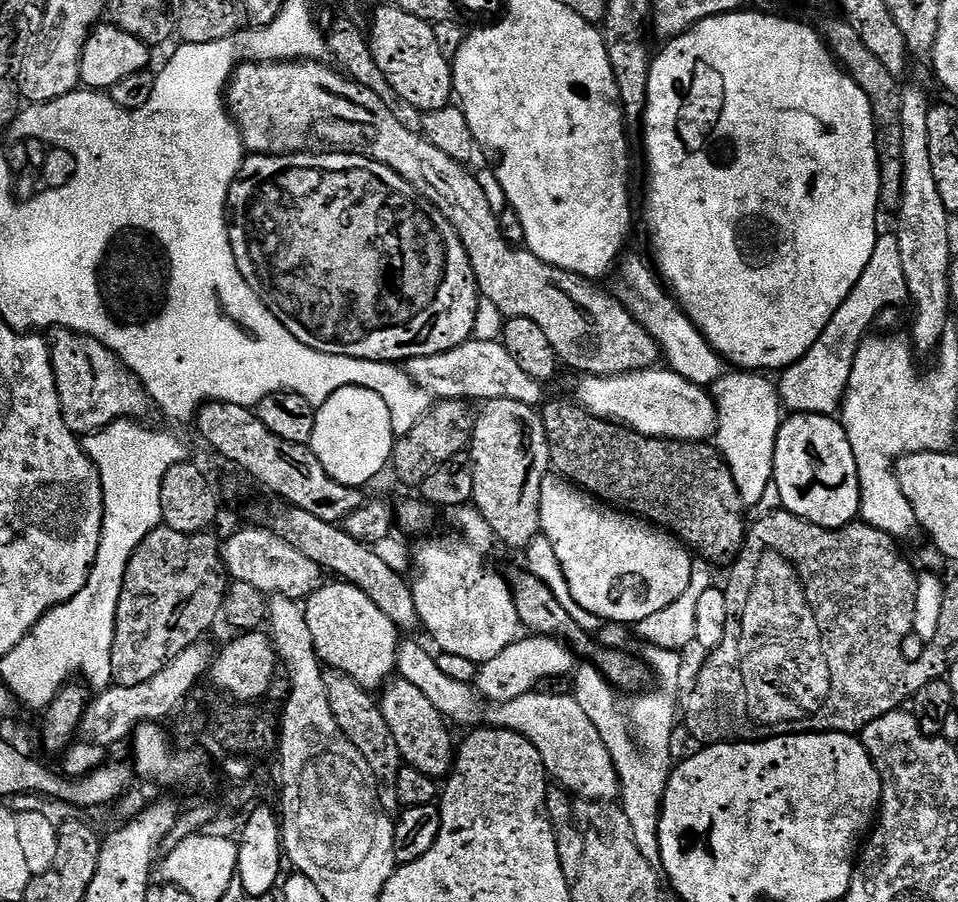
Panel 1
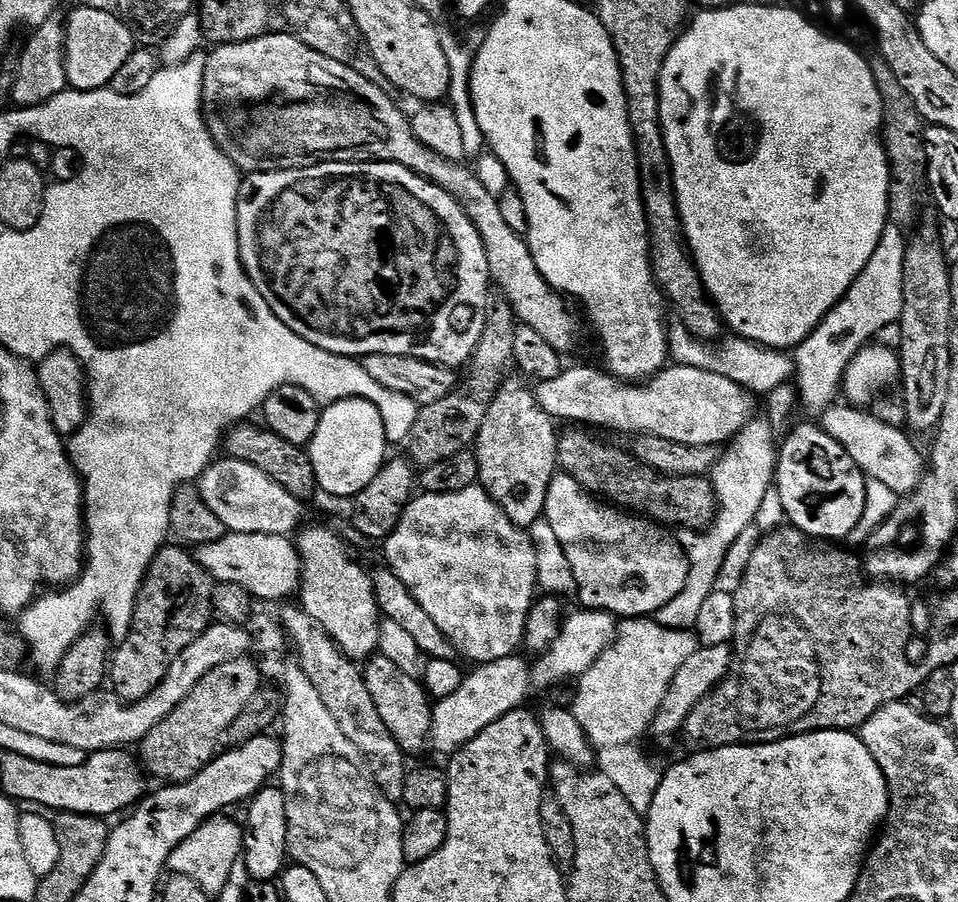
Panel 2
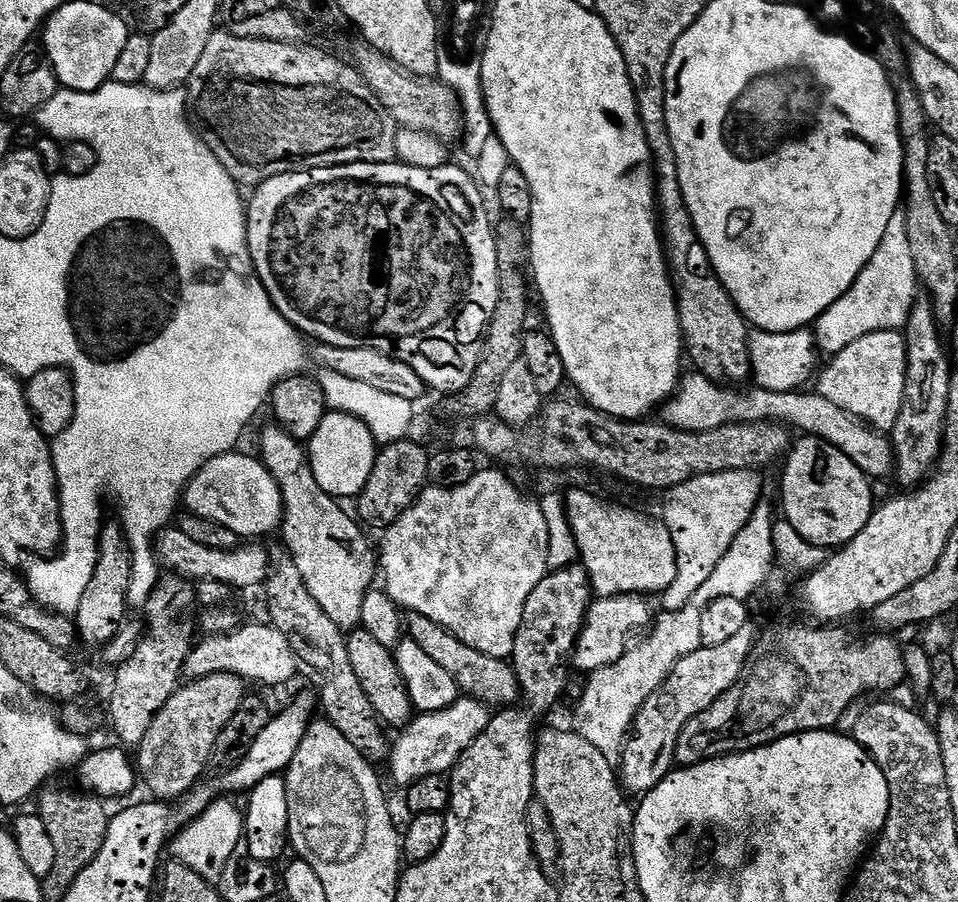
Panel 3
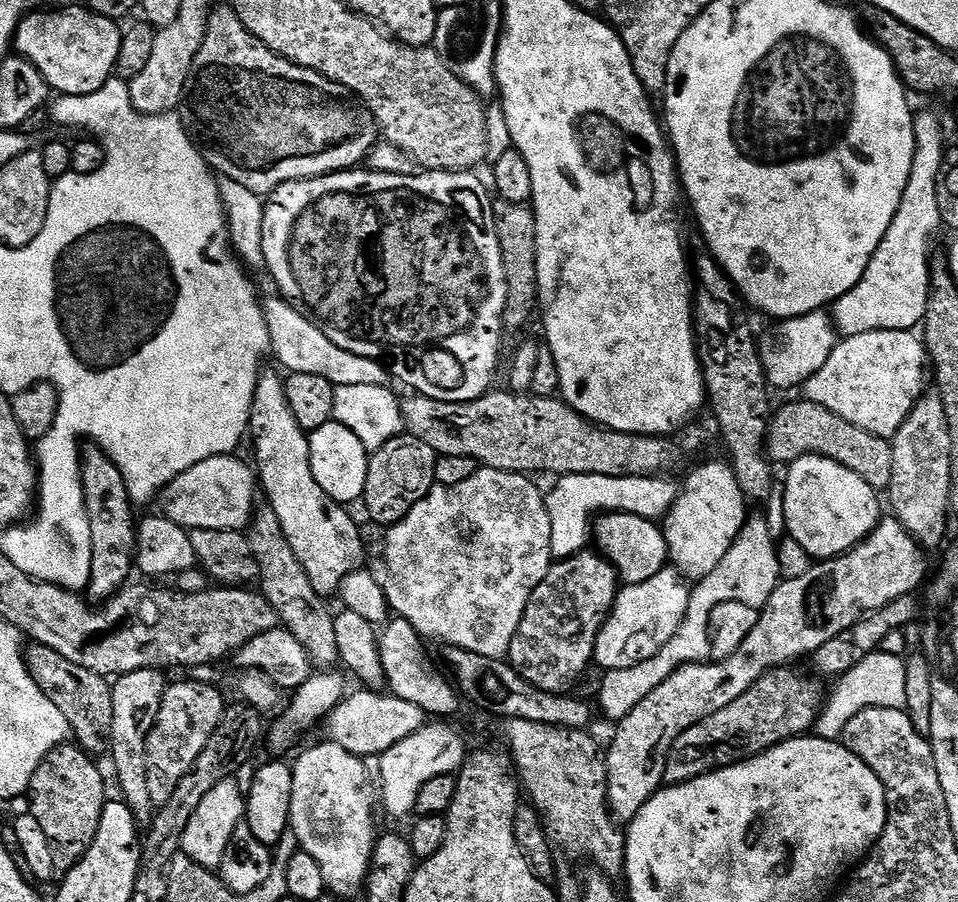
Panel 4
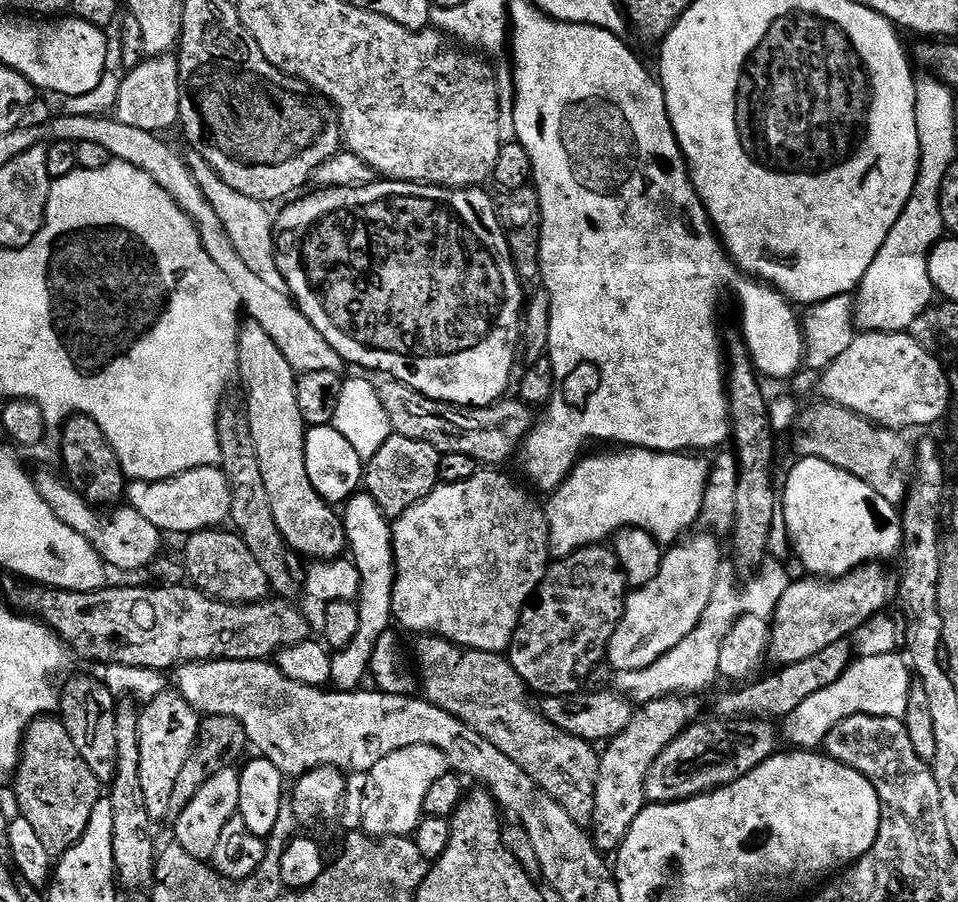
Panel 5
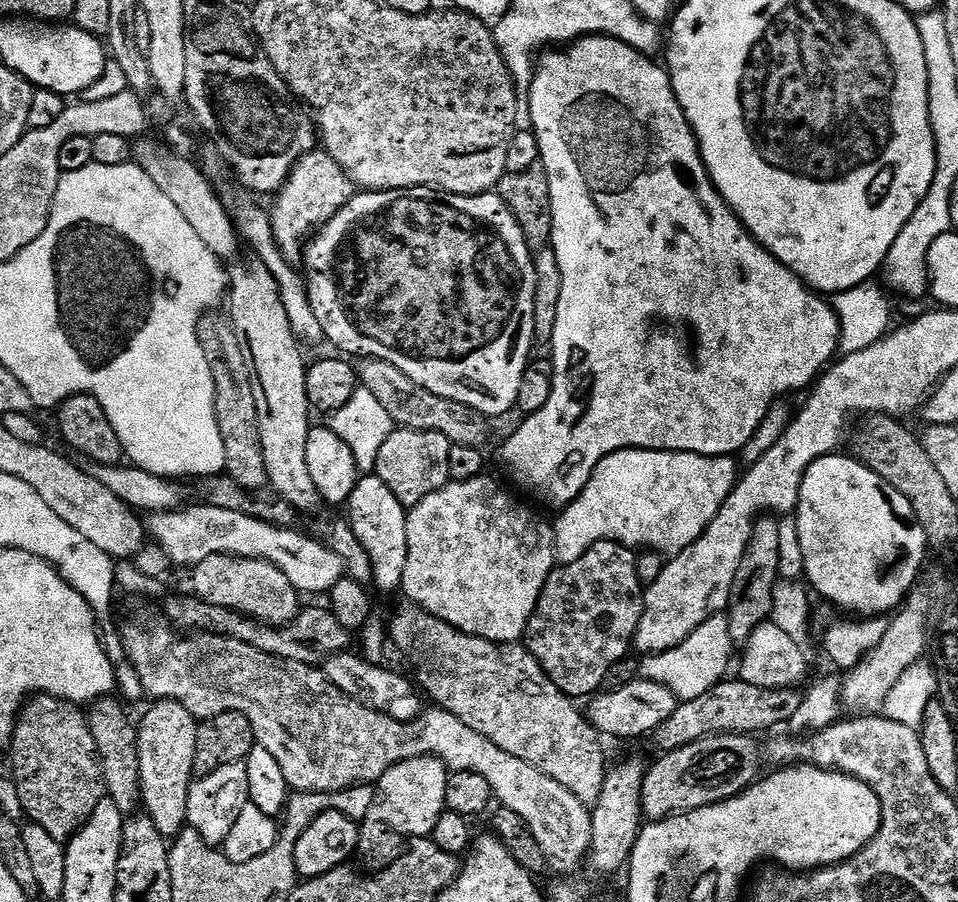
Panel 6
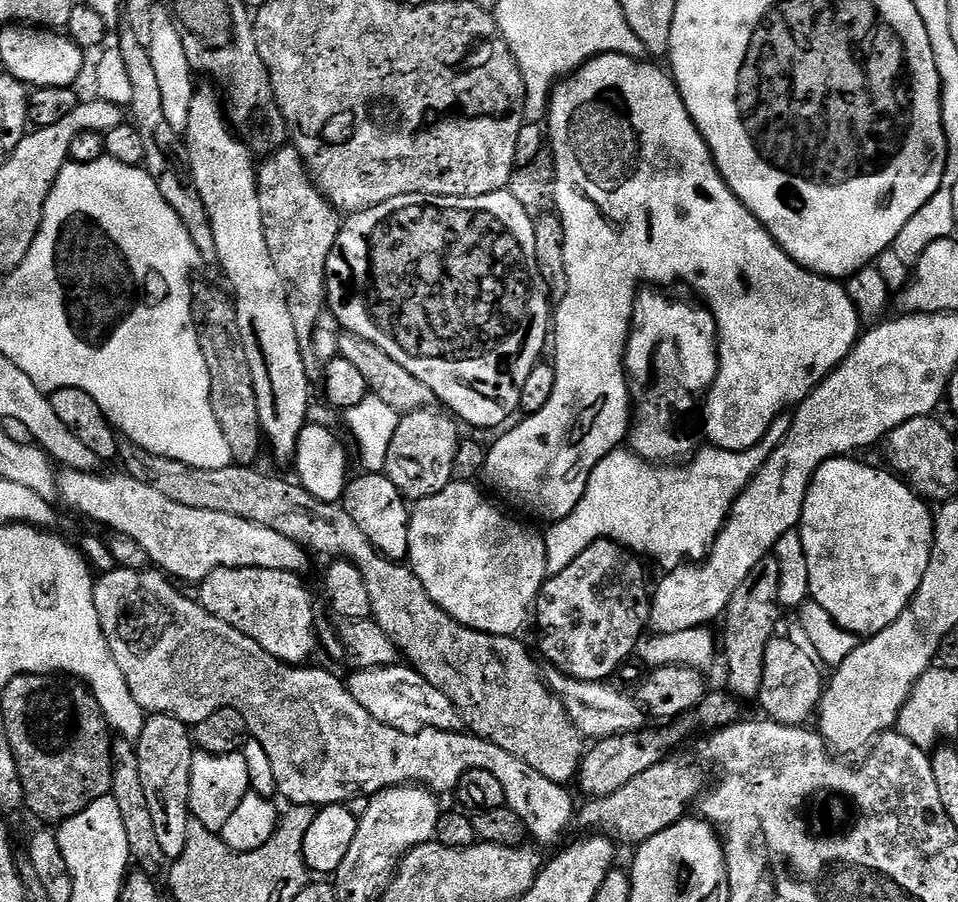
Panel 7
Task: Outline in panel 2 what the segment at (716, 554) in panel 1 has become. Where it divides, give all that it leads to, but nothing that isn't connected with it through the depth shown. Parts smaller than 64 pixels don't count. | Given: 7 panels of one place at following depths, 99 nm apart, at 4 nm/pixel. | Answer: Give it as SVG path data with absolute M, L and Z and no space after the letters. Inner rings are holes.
M572 431L576 432L568 432L565 436L563 433L559 437L556 458L563 472L580 483L585 492L603 498L621 510L676 530L704 530L715 520L718 505L711 479L702 476L663 476L661 472L644 467L627 451L615 452L599 444L594 437L584 433L587 431Z

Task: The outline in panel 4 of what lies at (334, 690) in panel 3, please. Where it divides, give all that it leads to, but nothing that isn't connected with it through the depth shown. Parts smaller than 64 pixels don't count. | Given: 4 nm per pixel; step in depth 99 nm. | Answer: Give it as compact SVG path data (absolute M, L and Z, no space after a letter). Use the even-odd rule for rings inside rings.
M270 506L255 509L252 523L246 529L250 542L250 550L258 562L259 591L274 606L279 623L287 628L312 658L313 665L328 670L340 664L338 654L338 634L334 634L336 621L333 613L328 613L325 597L318 595L314 586L310 586L310 578L306 578L306 570L302 570L302 562L290 550L290 542L286 542L286 534L282 531L282 522L278 522L278 514Z

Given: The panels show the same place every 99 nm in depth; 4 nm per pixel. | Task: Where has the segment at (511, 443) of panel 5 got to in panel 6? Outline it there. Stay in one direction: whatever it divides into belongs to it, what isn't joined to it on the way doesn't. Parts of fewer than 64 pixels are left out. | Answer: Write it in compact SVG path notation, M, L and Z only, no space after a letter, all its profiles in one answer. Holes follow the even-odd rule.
M365 359L361 364L364 365L359 365L358 376L363 387L368 388L370 394L374 394L374 398L378 398L378 402L382 402L382 406L386 406L386 414L390 414L393 425L437 432L445 436L452 445L483 445L483 440L488 436L489 421L478 410L430 394L430 390L415 384L410 378L406 378L406 374L402 374L402 370L398 370L398 366L385 360Z

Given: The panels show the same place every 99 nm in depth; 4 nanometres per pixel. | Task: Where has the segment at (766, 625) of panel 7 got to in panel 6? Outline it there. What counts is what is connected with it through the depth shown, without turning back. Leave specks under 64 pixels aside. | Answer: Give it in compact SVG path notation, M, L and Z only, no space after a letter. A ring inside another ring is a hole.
M761 515L750 534L746 554L742 554L742 566L738 566L738 574L734 574L734 586L730 590L726 609L726 623L733 645L747 645L752 635L758 630L758 626L769 623L771 616L768 615L772 612L772 603L775 600L777 603L776 583L780 584L782 580L780 577L779 524L780 520L775 515Z

